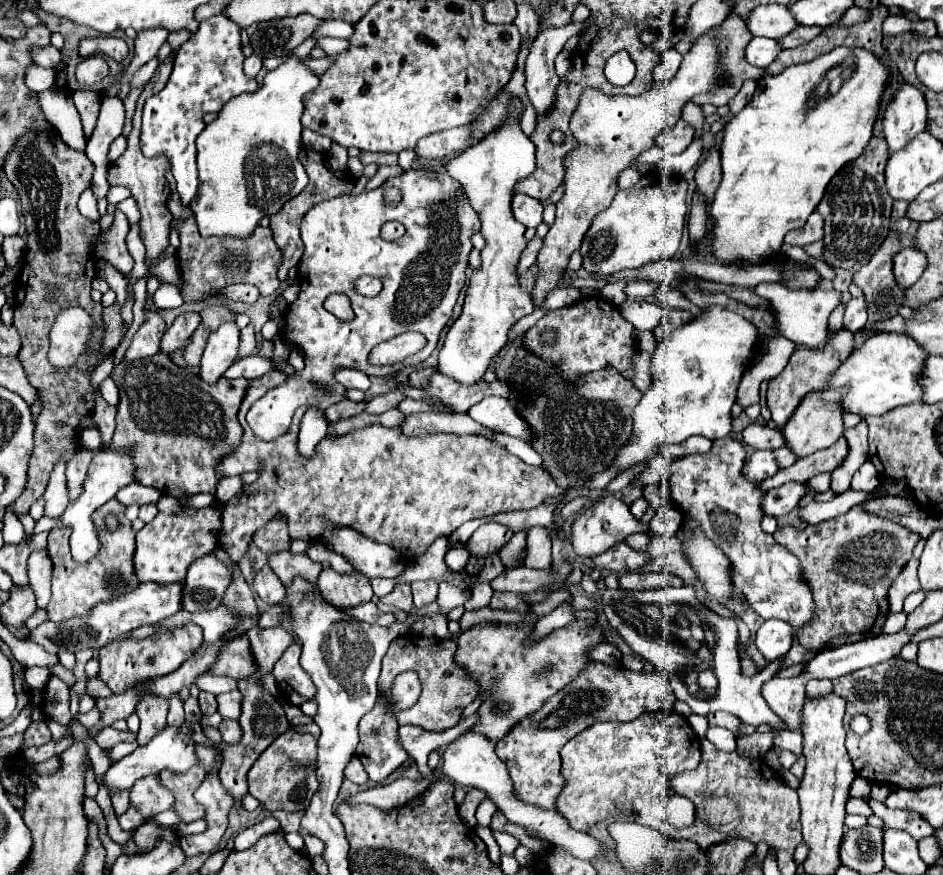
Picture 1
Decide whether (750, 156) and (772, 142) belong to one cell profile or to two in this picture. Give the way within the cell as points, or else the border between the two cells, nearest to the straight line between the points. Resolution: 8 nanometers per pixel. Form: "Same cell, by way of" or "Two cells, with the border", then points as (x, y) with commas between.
Same cell, by way of (761, 149)

